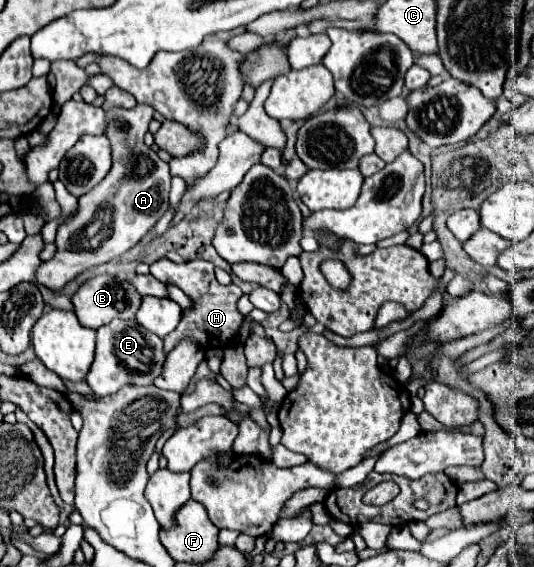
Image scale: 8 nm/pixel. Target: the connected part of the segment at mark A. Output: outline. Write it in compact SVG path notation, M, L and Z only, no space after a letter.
M138 104L134 110L116 108L106 112L106 136L112 144L114 164L108 176L96 188L78 198L76 214L58 226L54 240L56 254L52 260L38 266L38 284L50 290L62 290L82 272L110 262L136 246L166 214L170 206L170 170L168 164L162 162L158 154L144 144L144 134L148 132L148 122L152 120L152 116L154 110L142 104Z

